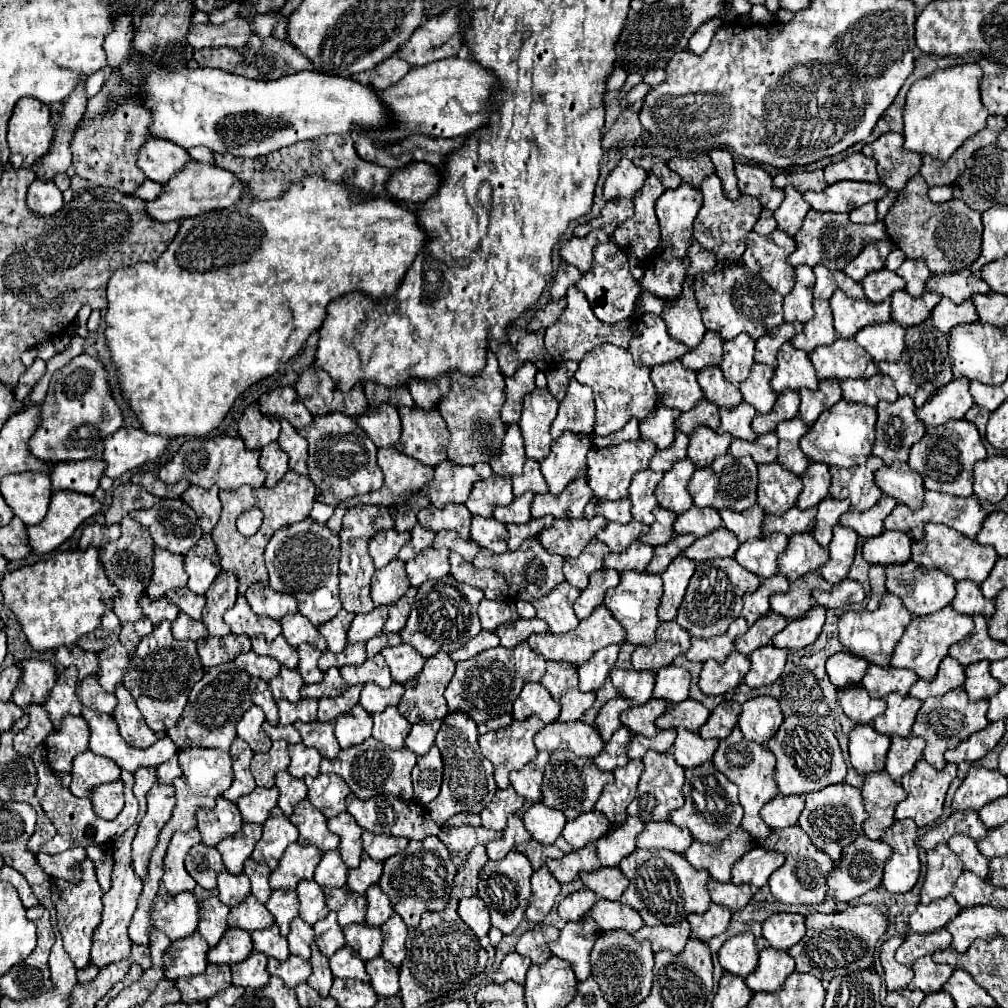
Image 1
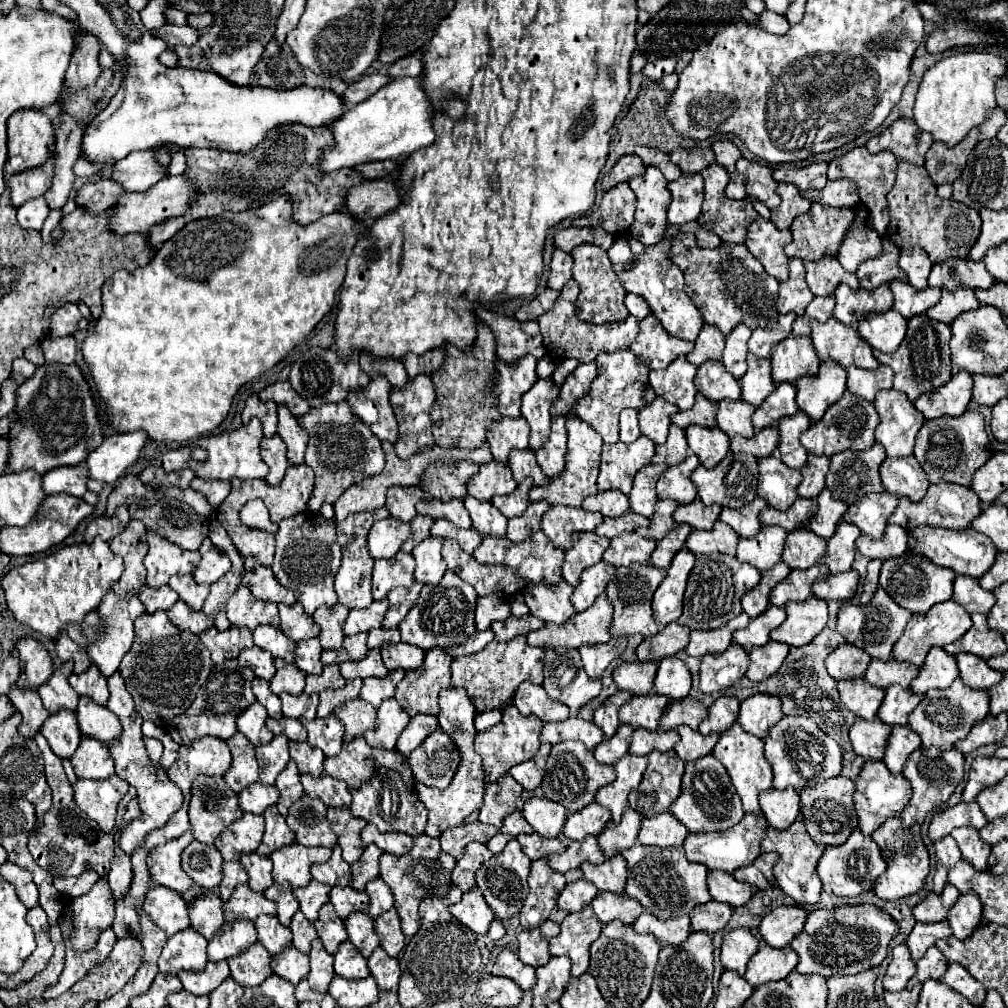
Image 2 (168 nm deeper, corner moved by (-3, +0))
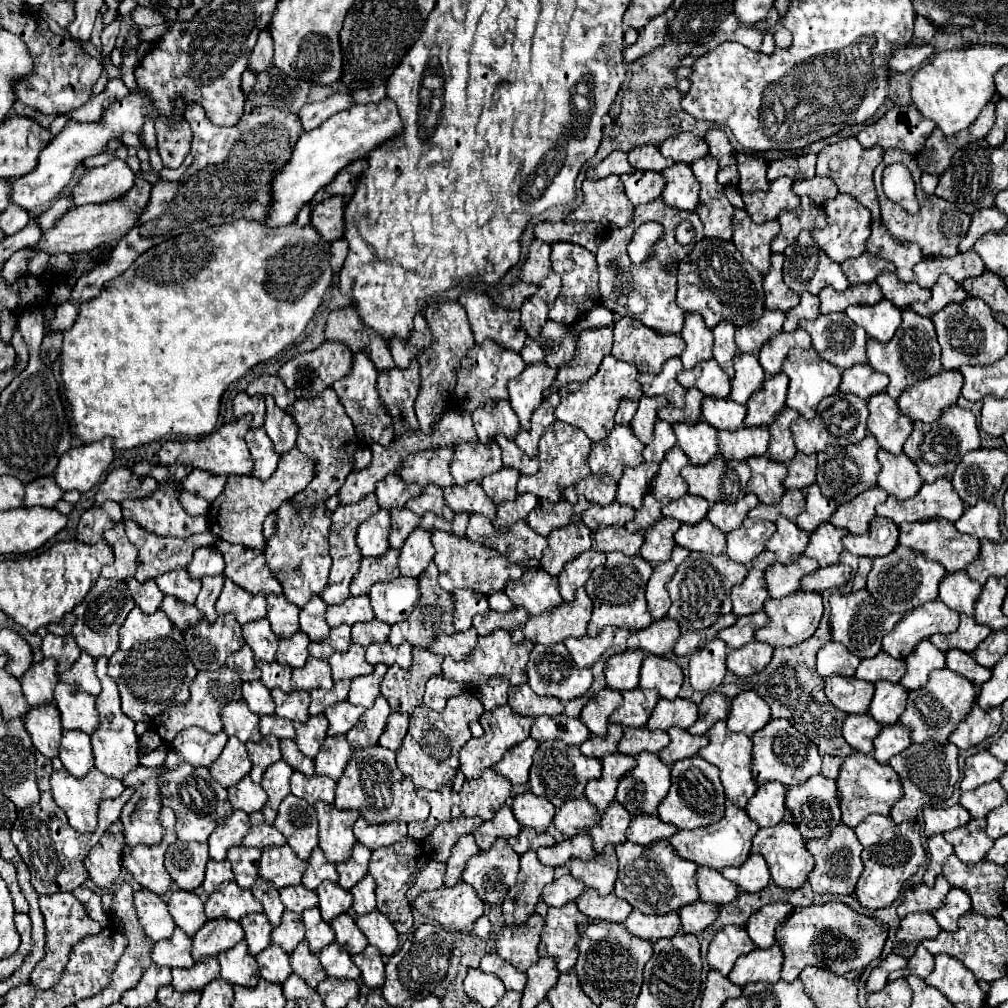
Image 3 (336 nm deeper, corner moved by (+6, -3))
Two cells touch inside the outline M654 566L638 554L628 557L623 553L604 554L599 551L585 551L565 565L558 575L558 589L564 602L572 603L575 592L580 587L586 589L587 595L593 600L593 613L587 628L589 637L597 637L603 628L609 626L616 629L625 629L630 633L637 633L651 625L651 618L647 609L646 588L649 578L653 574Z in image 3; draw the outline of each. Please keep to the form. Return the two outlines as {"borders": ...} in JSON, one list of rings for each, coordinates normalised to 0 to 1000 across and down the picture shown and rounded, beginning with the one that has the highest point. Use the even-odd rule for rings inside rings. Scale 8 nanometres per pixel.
{"borders":[[[[580,547],[561,561],[558,568],[554,570],[554,584],[560,597],[567,598],[570,595],[570,587],[579,582],[580,577],[586,572],[591,563],[601,558],[601,550],[594,547]]],[[[609,547],[601,550],[601,558],[591,563],[586,572],[580,577],[582,590],[588,595],[588,608],[582,623],[584,632],[592,632],[598,623],[604,621],[611,624],[620,624],[625,628],[632,628],[646,620],[646,613],[642,604],[641,583],[644,573],[648,569],[649,562],[633,550],[623,553]]]]}

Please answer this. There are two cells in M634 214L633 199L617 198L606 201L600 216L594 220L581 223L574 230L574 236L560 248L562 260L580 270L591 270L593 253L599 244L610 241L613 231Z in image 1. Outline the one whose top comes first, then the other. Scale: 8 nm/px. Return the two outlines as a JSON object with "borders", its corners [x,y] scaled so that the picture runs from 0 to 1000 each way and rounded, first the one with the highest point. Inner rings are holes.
{"borders":[[[[612,196],[610,199],[601,199],[595,214],[589,218],[576,221],[569,228],[569,234],[576,236],[584,232],[586,228],[596,227],[607,235],[608,229],[617,221],[626,217],[629,212],[628,197]]],[[[589,227],[580,235],[565,237],[556,246],[558,258],[575,268],[576,271],[586,268],[588,263],[588,251],[594,242],[605,239],[605,234],[599,228]]]]}

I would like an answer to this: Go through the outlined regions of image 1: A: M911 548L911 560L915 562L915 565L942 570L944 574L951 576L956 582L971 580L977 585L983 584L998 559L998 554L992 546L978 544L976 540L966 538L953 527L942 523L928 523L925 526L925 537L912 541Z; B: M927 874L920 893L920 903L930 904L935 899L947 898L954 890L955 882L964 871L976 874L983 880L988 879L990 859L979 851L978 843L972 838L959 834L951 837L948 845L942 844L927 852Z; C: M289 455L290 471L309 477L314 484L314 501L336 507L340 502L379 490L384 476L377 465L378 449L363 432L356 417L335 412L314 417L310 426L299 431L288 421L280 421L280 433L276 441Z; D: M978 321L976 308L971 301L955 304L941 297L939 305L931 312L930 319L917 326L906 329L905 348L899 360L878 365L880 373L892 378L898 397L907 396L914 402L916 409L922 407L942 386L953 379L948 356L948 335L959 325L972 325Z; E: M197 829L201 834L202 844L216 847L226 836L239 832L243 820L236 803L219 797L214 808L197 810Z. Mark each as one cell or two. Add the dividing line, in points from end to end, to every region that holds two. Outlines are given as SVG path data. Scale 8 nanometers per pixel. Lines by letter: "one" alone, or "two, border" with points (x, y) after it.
A: one
B: two, border (948, 845), (959, 859), (963, 871)
C: two, border (299, 431), (298, 433), (307, 442), (306, 465), (308, 476)
D: two, border (930, 319), (930, 322), (940, 332), (947, 335)
E: one

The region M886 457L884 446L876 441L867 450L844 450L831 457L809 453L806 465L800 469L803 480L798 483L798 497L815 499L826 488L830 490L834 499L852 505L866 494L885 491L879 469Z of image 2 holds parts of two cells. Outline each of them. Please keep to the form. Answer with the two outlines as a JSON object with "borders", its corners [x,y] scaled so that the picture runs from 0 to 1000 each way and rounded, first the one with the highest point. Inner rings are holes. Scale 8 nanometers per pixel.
{"borders":[[[[867,438],[860,446],[837,446],[822,453],[822,466],[819,470],[819,485],[829,496],[845,501],[855,492],[863,489],[878,487],[873,473],[873,461],[879,455],[880,450],[877,442]]],[[[803,449],[800,461],[794,465],[797,476],[792,479],[792,493],[809,495],[819,483],[819,470],[822,466],[822,453]]]]}

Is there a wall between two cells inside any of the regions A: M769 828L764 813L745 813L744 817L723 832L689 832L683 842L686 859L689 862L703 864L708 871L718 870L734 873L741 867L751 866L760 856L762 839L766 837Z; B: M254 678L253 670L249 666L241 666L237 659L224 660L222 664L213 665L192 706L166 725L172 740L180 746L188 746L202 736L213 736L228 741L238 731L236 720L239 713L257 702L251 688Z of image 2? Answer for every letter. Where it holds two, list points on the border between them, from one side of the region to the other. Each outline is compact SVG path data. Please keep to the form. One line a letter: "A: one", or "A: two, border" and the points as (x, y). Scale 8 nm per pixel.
A: one
B: one

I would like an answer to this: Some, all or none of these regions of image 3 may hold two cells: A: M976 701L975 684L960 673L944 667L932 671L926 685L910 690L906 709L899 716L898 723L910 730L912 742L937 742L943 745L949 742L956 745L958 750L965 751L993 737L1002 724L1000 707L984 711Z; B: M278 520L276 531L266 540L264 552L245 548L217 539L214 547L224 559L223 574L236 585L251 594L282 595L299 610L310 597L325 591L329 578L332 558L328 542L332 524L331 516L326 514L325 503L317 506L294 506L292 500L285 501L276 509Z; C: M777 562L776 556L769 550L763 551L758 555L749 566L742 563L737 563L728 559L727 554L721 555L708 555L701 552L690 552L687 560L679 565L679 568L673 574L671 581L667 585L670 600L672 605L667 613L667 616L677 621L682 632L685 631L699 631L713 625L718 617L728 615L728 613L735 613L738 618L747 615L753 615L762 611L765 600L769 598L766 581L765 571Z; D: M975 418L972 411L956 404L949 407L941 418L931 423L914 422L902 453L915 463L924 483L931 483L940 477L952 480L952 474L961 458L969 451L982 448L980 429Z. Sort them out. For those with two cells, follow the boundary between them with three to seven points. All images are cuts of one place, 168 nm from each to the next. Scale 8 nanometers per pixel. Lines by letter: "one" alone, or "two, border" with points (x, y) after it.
A: two, border (975, 701), (966, 717), (948, 736), (948, 741)
B: two, border (263, 552), (265, 564), (272, 576), (280, 584), (283, 593)
C: two, border (748, 566), (744, 578), (730, 590), (732, 611)
D: one

